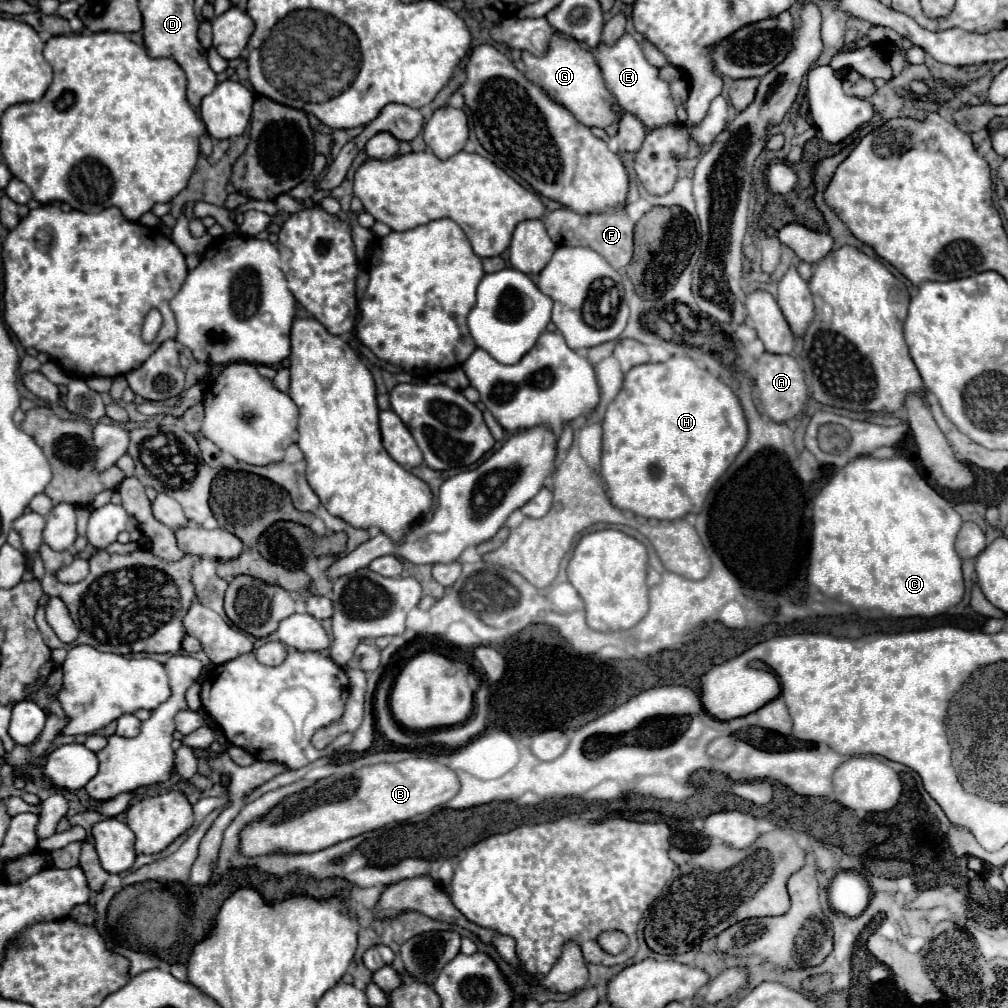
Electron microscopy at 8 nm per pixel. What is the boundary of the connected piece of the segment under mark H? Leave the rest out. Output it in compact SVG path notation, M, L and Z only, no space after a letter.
M672 356L670 360L666 360L662 364L640 364L640 366L634 366L630 372L626 372L624 386L622 386L620 394L616 396L616 400L606 410L606 416L602 420L602 430L604 430L604 436L602 436L600 476L606 484L606 490L608 490L608 496L610 496L612 504L616 504L616 508L620 508L620 510L630 510L636 516L654 518L654 520L678 520L678 518L684 518L690 512L698 514L702 510L706 494L712 490L716 480L730 468L732 460L736 460L736 456L740 454L740 450L744 448L746 438L748 438L746 418L744 418L744 412L742 412L740 402L734 396L734 392L722 380L714 378L708 370L700 368L694 360L690 360L686 356Z

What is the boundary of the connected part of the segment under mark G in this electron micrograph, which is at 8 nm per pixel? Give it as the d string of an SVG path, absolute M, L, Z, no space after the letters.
M552 36L550 48L544 56L532 56L530 52L522 52L522 60L526 66L526 78L534 84L538 84L552 100L566 106L578 122L592 128L606 128L610 126L618 114L612 112L612 94L604 86L604 78L600 72L600 66L596 64L592 50L576 40L564 40L560 36Z

